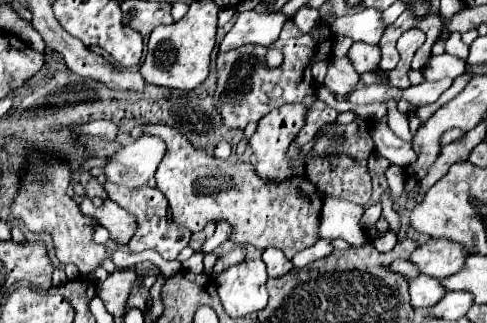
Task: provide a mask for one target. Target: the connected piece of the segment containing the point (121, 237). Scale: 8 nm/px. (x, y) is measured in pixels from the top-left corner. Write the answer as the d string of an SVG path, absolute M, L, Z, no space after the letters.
M83 199L81 201L81 211L89 217L95 217L99 221L99 225L107 227L111 233L111 239L117 243L127 243L131 239L131 235L135 233L135 217L131 213L127 213L123 207L119 207L115 201L105 199L103 207L95 207L91 203L91 199Z

